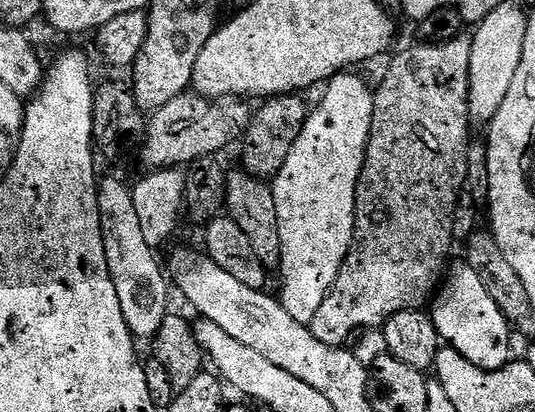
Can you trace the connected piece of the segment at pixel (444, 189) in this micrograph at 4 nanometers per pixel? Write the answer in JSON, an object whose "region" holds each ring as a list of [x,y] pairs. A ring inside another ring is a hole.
{"region":[[[461,34],[452,40],[441,42],[416,42],[413,48],[400,52],[388,64],[380,85],[375,85],[372,101],[374,102],[374,114],[372,115],[372,129],[368,135],[368,145],[364,151],[364,165],[360,171],[360,181],[356,187],[356,225],[352,235],[352,245],[344,259],[342,270],[338,270],[338,278],[334,286],[326,294],[322,306],[314,314],[311,322],[312,333],[318,342],[324,342],[331,348],[341,347],[344,339],[355,328],[359,330],[376,330],[385,324],[394,314],[402,314],[406,310],[415,308],[423,309],[433,299],[438,288],[438,281],[442,276],[442,269],[449,263],[448,251],[454,245],[452,234],[452,215],[456,203],[460,200],[462,189],[467,178],[467,150],[470,143],[468,128],[468,91],[470,90],[470,50],[472,49],[471,35]]]}

